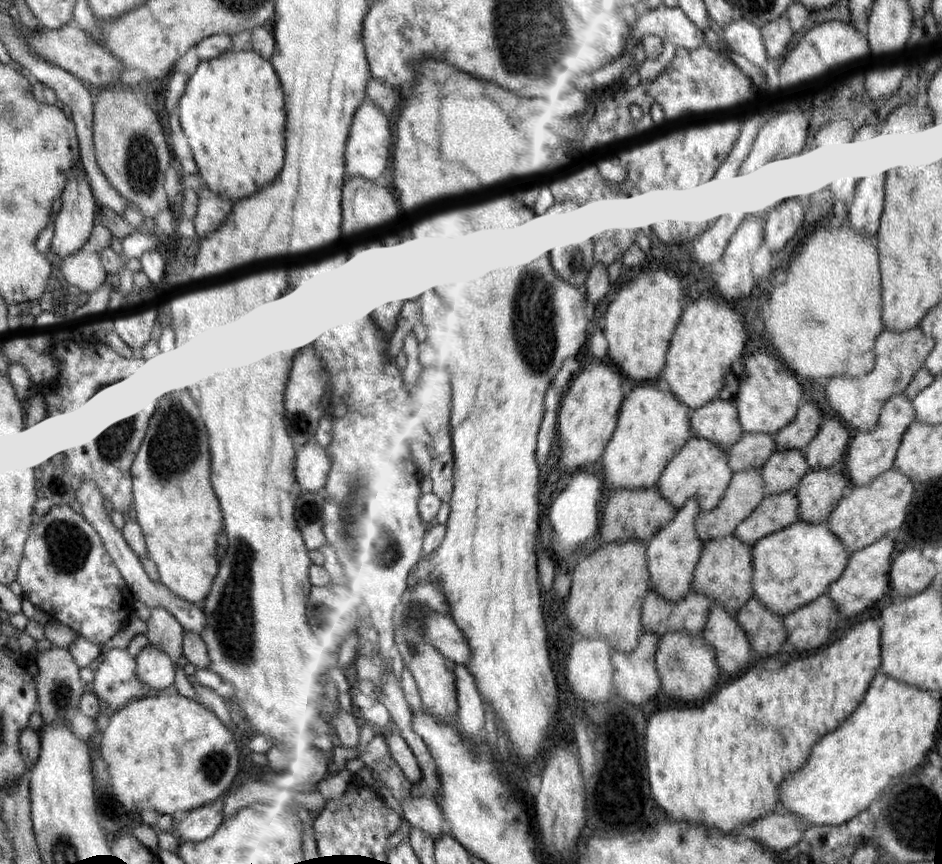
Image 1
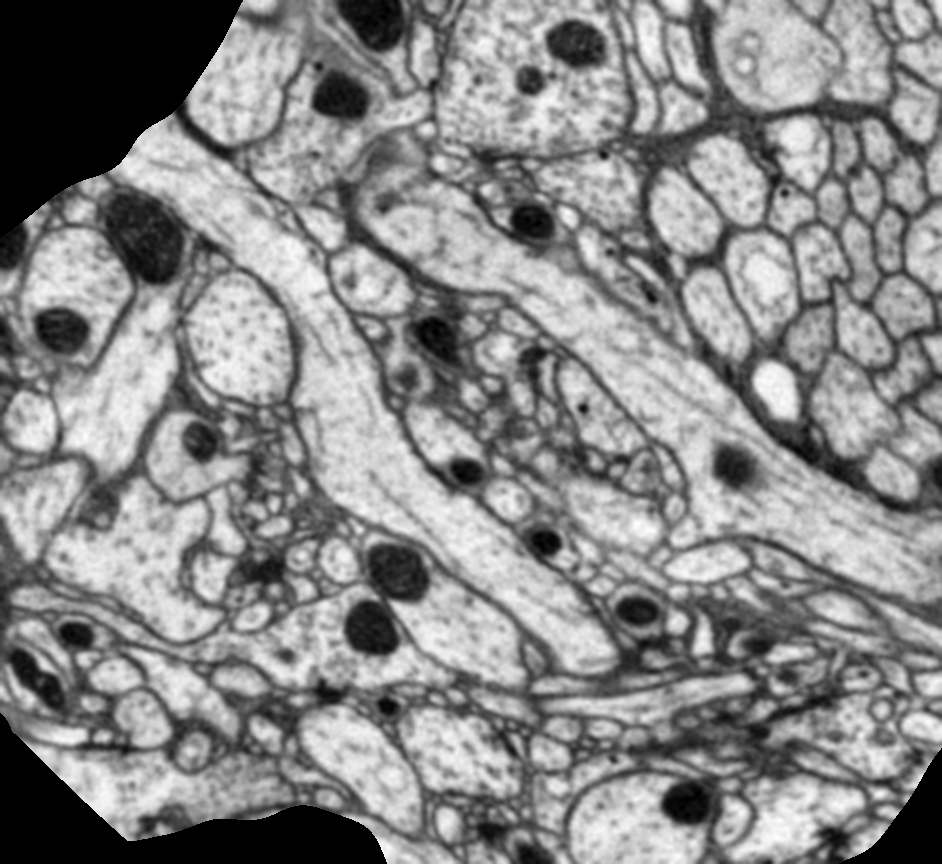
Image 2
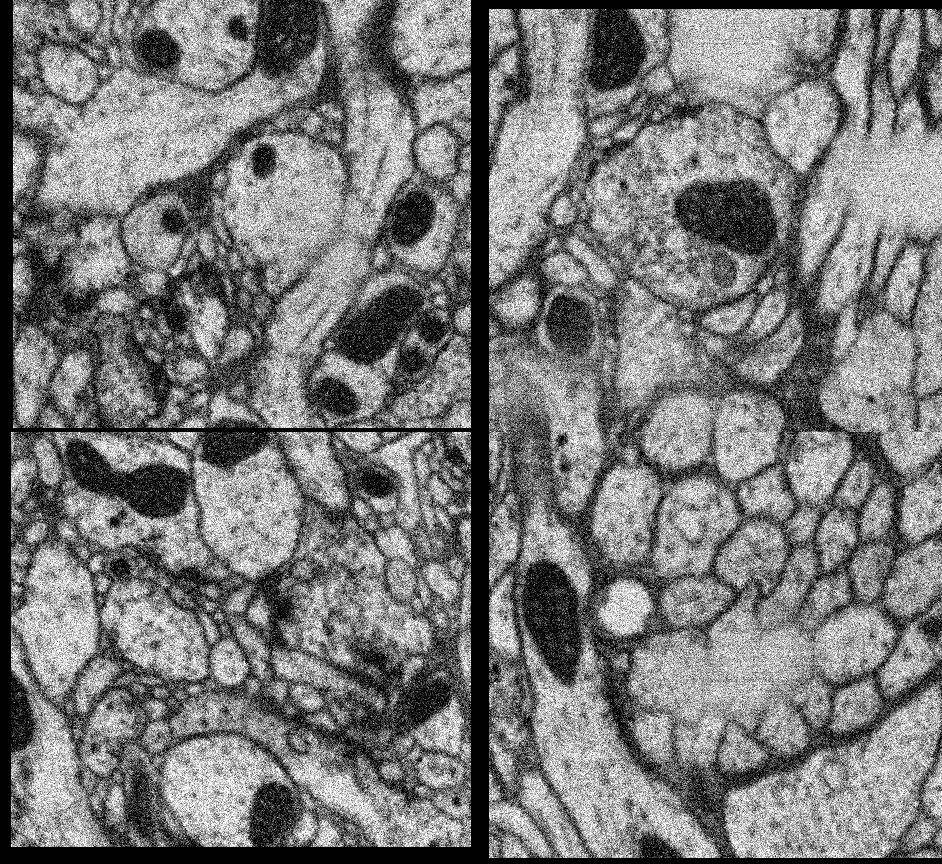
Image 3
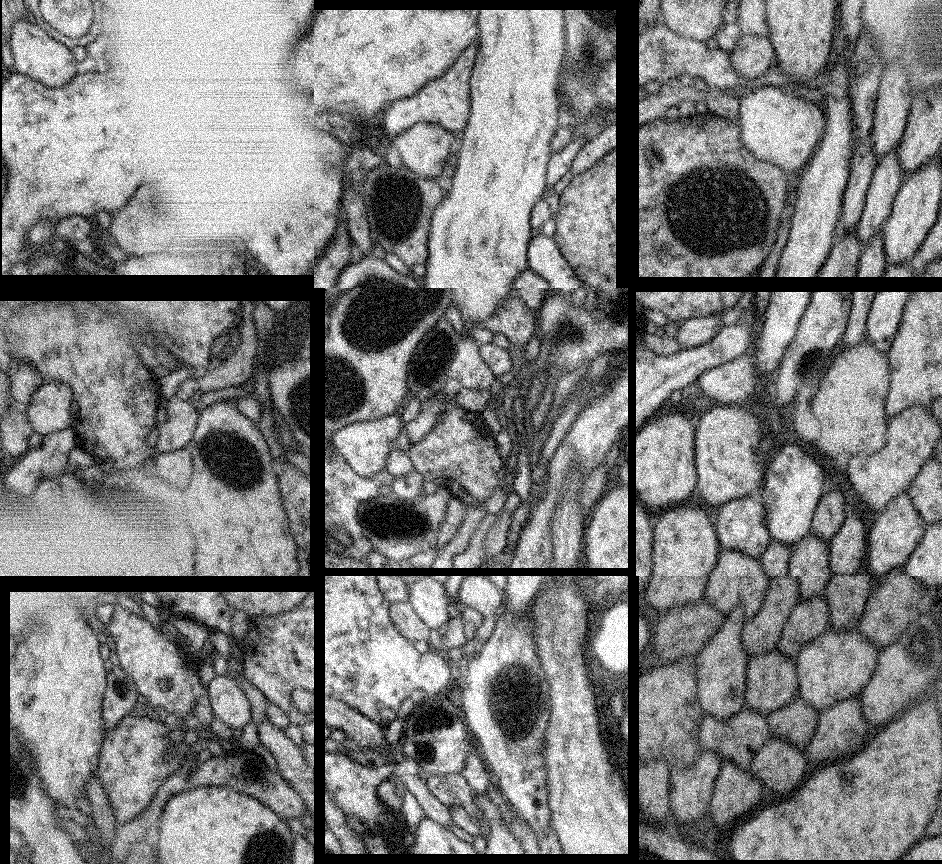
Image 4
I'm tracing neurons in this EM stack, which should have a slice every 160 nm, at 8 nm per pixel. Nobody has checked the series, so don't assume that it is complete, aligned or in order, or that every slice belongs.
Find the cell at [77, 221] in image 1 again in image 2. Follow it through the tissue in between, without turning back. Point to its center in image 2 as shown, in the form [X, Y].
[213, 575]

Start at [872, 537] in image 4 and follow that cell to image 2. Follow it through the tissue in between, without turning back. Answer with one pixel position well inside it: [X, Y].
[916, 109]

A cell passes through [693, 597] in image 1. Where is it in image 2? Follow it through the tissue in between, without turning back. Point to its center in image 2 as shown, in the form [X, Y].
[911, 371]

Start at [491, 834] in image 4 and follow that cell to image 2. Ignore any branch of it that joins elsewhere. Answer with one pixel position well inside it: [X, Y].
[929, 684]

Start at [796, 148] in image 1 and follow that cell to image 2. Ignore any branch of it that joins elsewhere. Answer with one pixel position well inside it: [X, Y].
[649, 22]

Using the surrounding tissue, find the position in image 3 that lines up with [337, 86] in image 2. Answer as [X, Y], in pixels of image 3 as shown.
[548, 80]

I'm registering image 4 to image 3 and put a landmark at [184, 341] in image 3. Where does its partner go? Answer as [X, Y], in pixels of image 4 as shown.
[177, 351]

